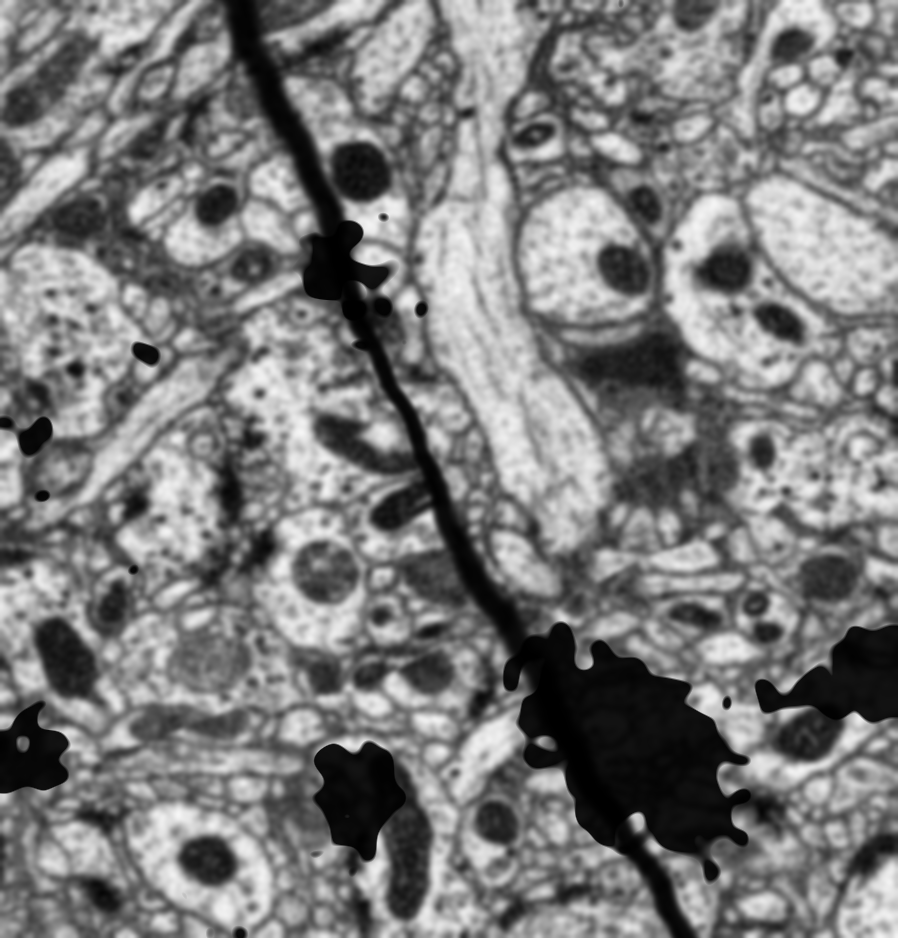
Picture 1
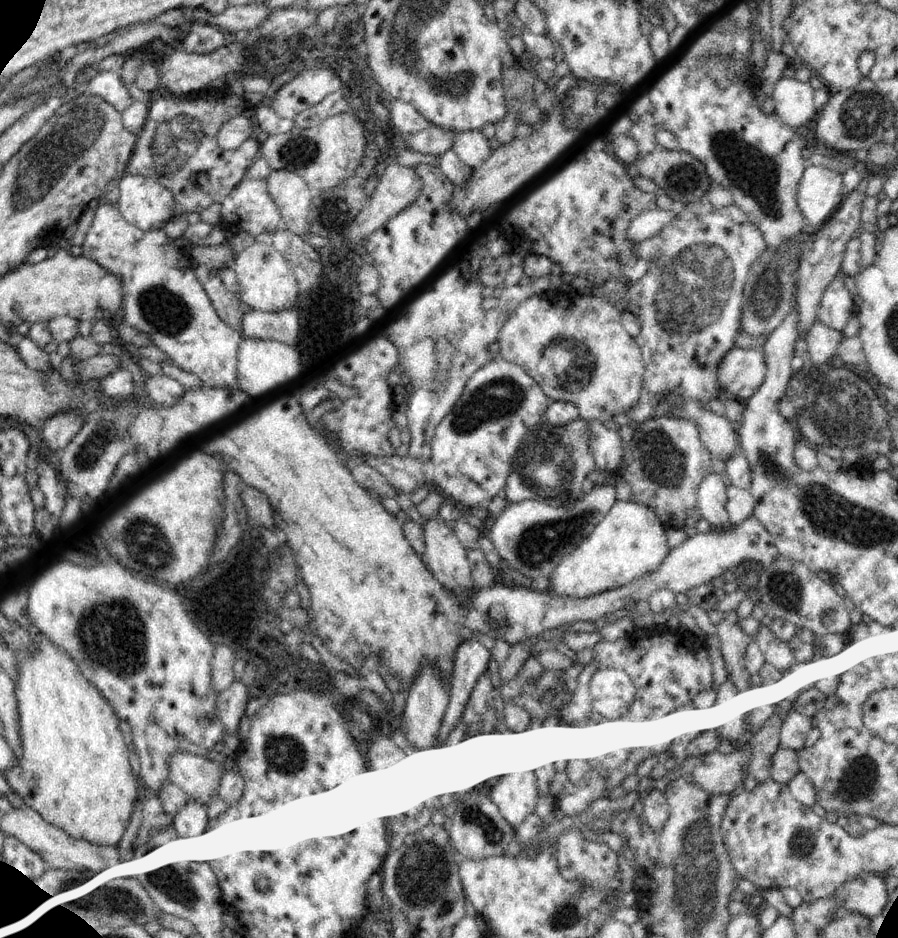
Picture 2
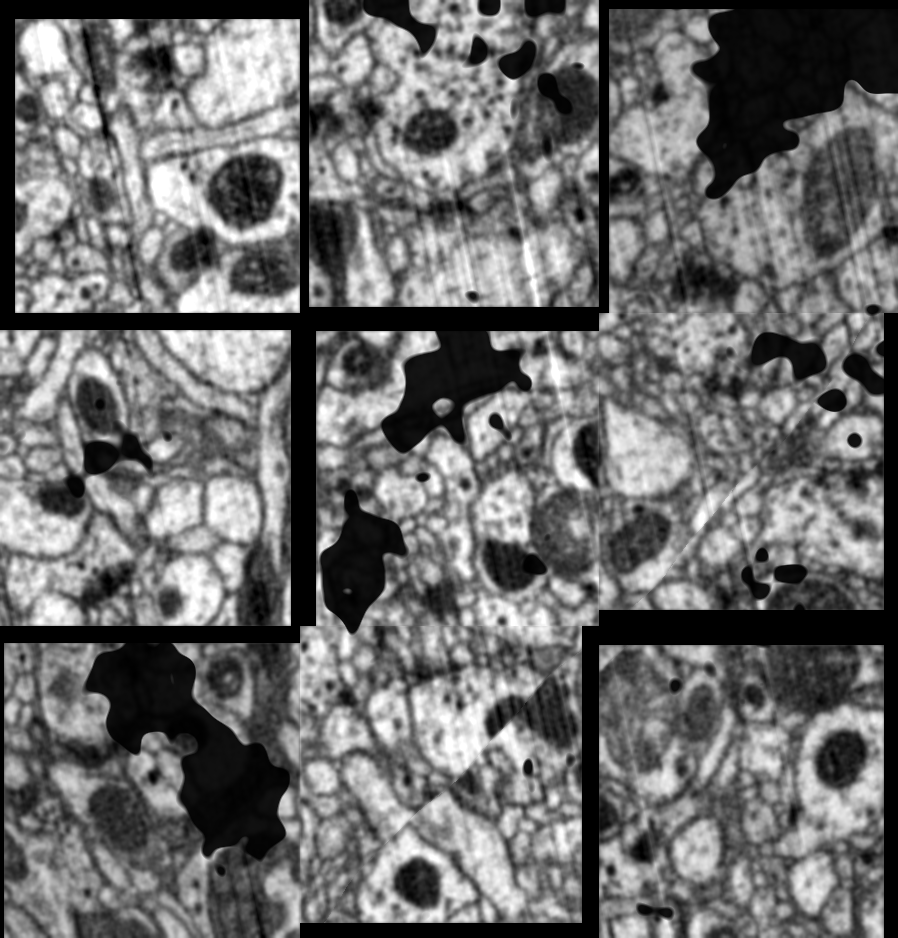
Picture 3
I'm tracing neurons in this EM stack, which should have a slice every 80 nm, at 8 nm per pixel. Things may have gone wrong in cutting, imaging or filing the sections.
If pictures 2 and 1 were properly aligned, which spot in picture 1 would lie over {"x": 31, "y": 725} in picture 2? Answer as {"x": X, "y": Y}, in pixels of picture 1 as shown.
{"x": 832, "y": 210}

